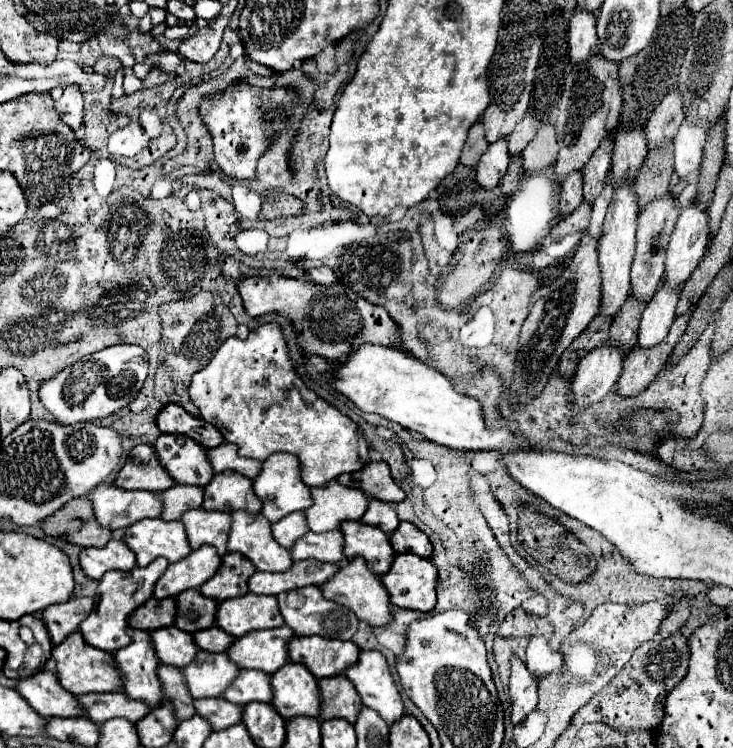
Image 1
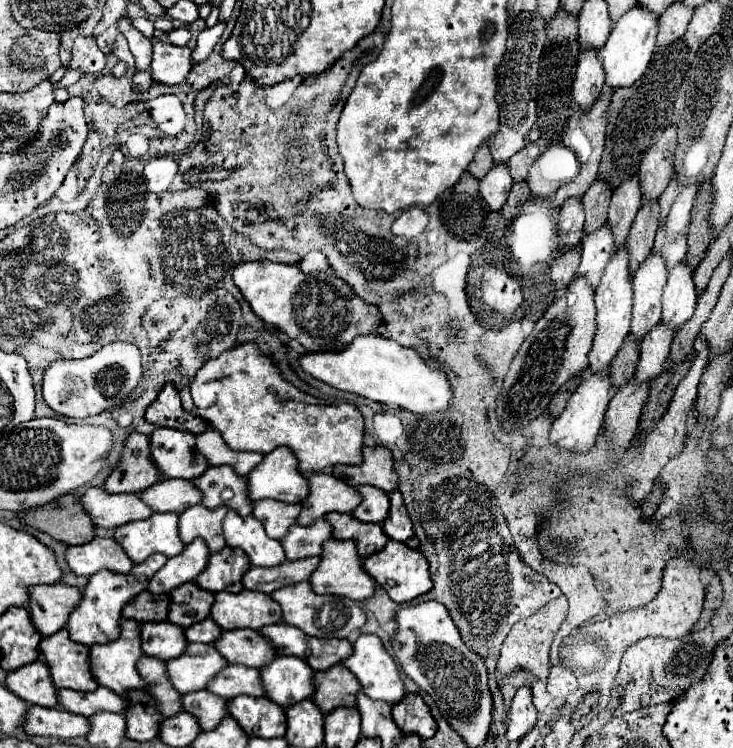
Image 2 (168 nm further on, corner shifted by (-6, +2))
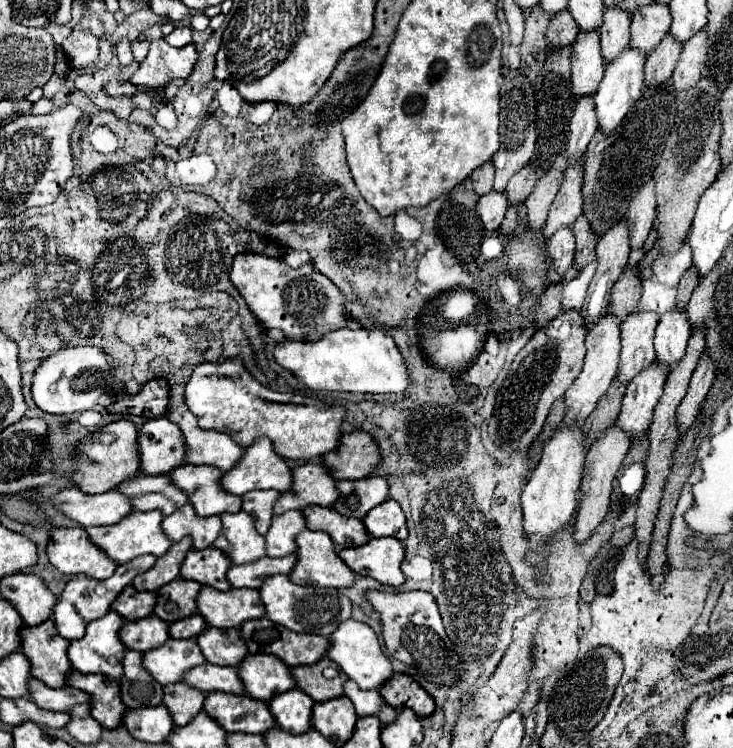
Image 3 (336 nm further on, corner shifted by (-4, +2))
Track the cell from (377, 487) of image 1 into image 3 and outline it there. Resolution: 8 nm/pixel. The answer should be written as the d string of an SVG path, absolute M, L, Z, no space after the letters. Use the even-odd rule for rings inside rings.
M368 432L344 434L336 452L322 456L324 468L336 480L362 480L376 472L382 460L380 448Z

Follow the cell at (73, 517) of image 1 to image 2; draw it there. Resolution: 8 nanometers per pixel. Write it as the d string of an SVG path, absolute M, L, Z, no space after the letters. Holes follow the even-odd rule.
M72 494L60 496L44 506L18 512L18 518L22 524L42 530L64 544L84 544L94 538L94 524Z

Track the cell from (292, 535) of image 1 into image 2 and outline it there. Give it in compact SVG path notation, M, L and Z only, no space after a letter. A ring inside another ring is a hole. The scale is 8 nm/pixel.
M264 498L264 500L254 502L252 516L262 522L262 526L270 538L280 540L280 536L284 536L288 526L292 526L296 522L298 512L300 512L300 504L288 504L288 502Z

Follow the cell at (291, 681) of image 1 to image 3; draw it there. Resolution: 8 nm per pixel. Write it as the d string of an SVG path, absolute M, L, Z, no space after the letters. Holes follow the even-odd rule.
M250 654L238 666L238 672L246 686L246 694L262 702L270 702L274 696L296 688L292 668L288 664L282 664L282 660L276 656Z

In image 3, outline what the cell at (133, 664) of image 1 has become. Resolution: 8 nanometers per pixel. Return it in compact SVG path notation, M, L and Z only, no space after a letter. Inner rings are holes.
M108 612L104 618L94 620L88 626L88 632L84 638L72 640L70 648L68 648L68 658L74 666L74 670L78 670L82 674L104 674L114 680L120 680L122 672L124 672L122 656L126 652L126 646L120 640L122 624L124 624L124 620L122 620L122 616L118 616L118 612Z

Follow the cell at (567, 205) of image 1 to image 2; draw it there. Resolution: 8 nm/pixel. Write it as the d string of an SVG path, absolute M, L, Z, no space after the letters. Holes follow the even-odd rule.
M566 200L560 208L560 224L558 224L558 236L560 236L560 250L568 252L576 248L582 242L584 236L584 210L580 200Z

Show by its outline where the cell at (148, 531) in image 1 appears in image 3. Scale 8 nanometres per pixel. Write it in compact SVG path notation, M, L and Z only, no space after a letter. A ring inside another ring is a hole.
M134 510L114 526L86 528L86 532L88 532L90 540L100 550L104 550L112 560L118 560L118 564L126 564L126 562L130 562L130 560L134 560L136 556L142 556L142 554L162 556L170 548L172 540L162 532L162 520L164 520L164 514L158 512L158 510L152 510L152 512L136 512Z

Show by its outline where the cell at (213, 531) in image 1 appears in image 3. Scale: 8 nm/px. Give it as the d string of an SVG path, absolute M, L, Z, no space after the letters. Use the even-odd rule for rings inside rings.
M186 504L178 508L174 514L166 516L162 528L166 536L174 542L182 540L182 536L192 536L194 548L202 550L212 546L212 542L218 538L218 532L222 530L222 520L220 516L208 516L208 518L196 516L194 506Z

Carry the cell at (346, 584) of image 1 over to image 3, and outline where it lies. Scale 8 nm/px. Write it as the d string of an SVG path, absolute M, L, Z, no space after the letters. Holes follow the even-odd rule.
M304 530L298 534L298 562L290 574L294 584L348 588L354 584L354 572L338 556L336 544L326 532Z

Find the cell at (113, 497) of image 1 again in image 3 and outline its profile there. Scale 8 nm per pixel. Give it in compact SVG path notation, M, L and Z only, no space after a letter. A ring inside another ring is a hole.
M70 488L58 492L52 502L84 528L116 524L128 516L128 512L132 512L130 500L126 500L126 496L122 496L118 490L92 496L80 488Z

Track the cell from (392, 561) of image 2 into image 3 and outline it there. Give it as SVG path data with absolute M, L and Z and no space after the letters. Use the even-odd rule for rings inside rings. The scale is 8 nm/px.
M372 538L364 546L340 550L340 556L356 574L366 574L380 584L398 588L406 580L400 570L406 550L396 538Z

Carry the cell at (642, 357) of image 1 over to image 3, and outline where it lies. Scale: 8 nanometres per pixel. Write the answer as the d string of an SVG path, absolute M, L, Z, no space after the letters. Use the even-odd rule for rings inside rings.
M612 424L608 430L604 430L594 444L588 450L586 456L586 466L584 466L584 476L582 476L582 500L580 500L580 510L576 514L576 540L582 542L590 536L590 532L604 520L606 512L608 512L608 504L610 504L610 492L612 492L612 480L616 478L616 472L630 448L630 436L626 436L626 432L622 432L622 428L618 428L616 424Z

